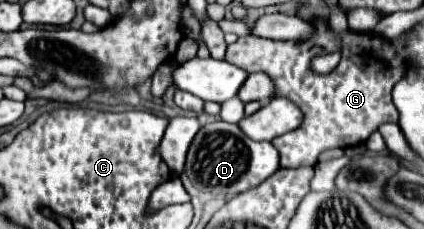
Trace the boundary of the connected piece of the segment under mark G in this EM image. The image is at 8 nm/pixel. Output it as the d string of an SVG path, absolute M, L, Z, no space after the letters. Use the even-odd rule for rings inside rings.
M316 18L312 24L314 24L316 34L314 34L312 38L308 38L308 40L286 40L286 42L284 42L284 40L266 40L266 38L256 38L256 36L242 36L242 38L238 38L238 42L234 42L234 44L228 46L228 50L226 50L226 58L224 58L226 62L230 62L230 64L234 64L234 66L238 66L238 68L242 68L242 70L246 70L248 74L252 74L252 72L264 72L264 74L268 74L268 76L272 78L272 82L274 82L274 94L272 94L272 98L276 98L276 96L288 98L288 100L292 100L294 104L298 104L298 108L302 110L302 114L304 114L304 122L300 124L300 128L296 128L294 132L288 132L288 134L278 136L278 138L272 140L274 148L276 148L278 154L280 154L280 168L314 166L314 164L316 164L316 158L318 158L318 154L320 154L322 150L328 150L328 148L350 148L350 146L362 144L362 142L368 140L368 136L370 136L374 130L378 130L380 124L384 124L384 122L398 122L398 110L396 110L396 106L394 106L394 102L392 102L392 88L394 88L396 82L402 80L402 76L406 74L406 68L408 68L408 66L406 66L406 60L398 54L396 44L394 44L392 40L382 38L382 36L376 36L376 34L362 34L362 32L352 32L352 30L346 30L346 32L342 32L342 34L334 34L326 18ZM332 52L340 52L340 56L342 56L342 58L340 58L340 64L338 64L328 76L316 76L316 74L310 70L310 60L312 60L314 56Z

